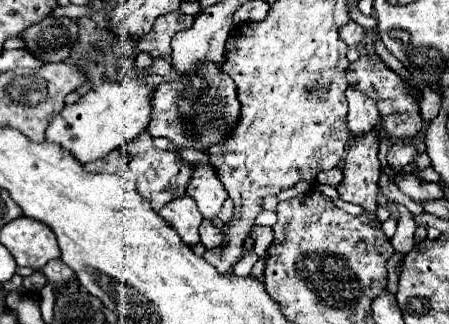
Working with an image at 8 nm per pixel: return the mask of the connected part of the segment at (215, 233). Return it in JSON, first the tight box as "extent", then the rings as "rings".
{"extent":[199,220,223,248],"rings":[[[203,220],[201,228],[199,228],[199,238],[201,238],[201,244],[205,248],[217,248],[217,246],[221,246],[223,234],[217,226],[213,226],[211,220]]]}

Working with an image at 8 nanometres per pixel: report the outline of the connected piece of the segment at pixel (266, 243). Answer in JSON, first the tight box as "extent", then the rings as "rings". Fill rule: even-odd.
{"extent":[252,226,273,257],"rings":[[[255,226],[252,233],[253,251],[259,257],[265,257],[267,250],[273,241],[272,227]]]}

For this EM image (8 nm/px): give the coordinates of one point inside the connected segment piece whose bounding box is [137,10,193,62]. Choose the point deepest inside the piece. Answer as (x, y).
(157, 43)

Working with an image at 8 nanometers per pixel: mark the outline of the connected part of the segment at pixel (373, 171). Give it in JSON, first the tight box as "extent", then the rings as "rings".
{"extent":[337,132,381,212],"rings":[[[365,132],[361,140],[351,140],[351,148],[345,156],[343,164],[343,182],[337,186],[339,196],[345,202],[353,202],[363,206],[365,210],[375,212],[379,186],[377,180],[381,176],[381,162],[377,158],[379,150],[379,132]]]}

